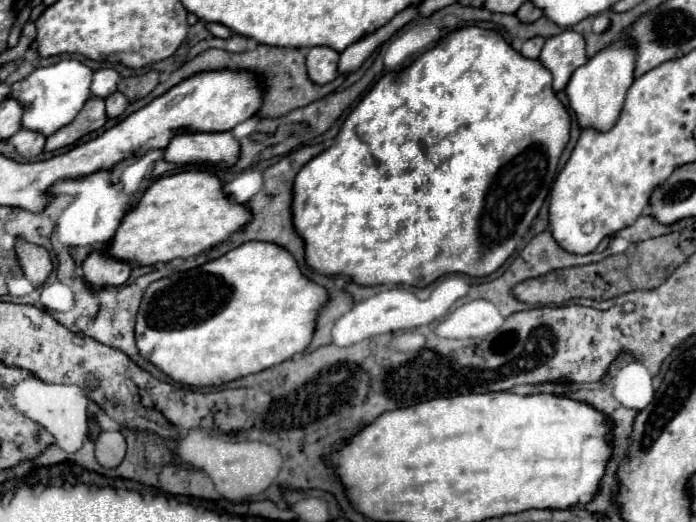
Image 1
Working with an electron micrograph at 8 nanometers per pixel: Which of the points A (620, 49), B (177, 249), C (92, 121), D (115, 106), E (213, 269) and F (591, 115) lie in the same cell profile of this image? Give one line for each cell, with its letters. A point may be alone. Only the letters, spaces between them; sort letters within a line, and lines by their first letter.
A F
B
C
D
E

